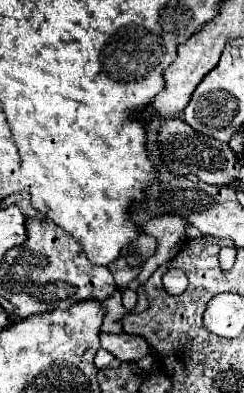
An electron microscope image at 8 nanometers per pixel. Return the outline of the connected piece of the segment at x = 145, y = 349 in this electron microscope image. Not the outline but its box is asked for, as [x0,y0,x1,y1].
[101,333,153,361]

